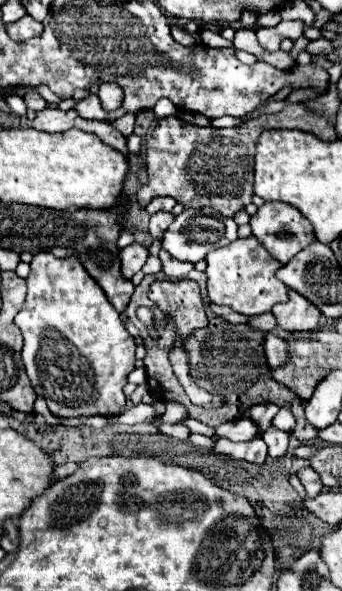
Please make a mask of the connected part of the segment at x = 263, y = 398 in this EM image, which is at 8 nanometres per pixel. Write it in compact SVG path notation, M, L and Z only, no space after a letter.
M210 311L208 327L204 327L204 331L196 331L196 339L188 339L188 361L192 367L192 379L196 379L198 387L202 387L204 391L220 395L224 399L218 409L204 409L202 423L218 427L224 421L236 419L256 403L276 403L278 407L288 407L294 413L294 437L298 441L310 441L316 437L318 431L304 417L304 403L300 401L300 397L294 391L288 391L288 387L284 387L282 383L276 383L276 379L272 379L272 371L264 359L264 335L266 331L254 329L250 325L232 325Z

